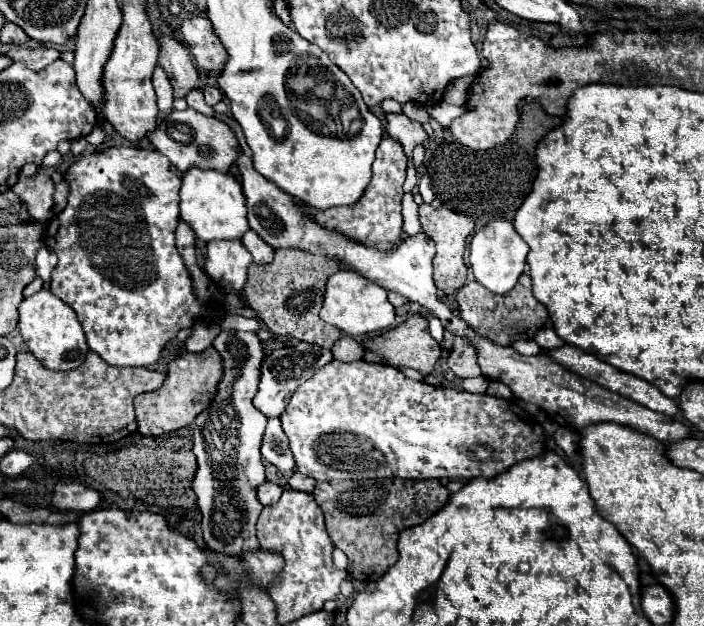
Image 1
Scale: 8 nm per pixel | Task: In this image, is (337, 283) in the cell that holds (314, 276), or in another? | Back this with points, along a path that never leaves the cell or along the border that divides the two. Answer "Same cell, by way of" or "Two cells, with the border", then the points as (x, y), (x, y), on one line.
Two cells, with the border (341, 269), (332, 274), (326, 282), (324, 301), (319, 315), (324, 322), (339, 328), (343, 333)

